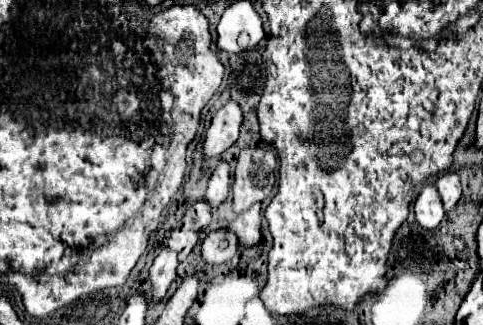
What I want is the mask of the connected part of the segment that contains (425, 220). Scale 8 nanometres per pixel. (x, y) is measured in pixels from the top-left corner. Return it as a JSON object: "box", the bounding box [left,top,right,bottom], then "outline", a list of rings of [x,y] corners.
{"box":[415,185,445,231],"outline":[[[423,185],[423,189],[419,191],[419,195],[415,197],[415,215],[419,225],[427,231],[433,231],[441,223],[441,219],[445,217],[445,209],[435,185]]]}

